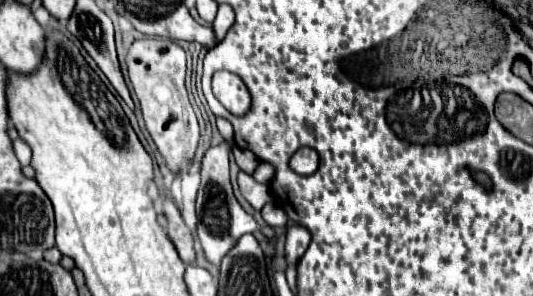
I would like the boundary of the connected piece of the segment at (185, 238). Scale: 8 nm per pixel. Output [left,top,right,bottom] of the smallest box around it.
[162,194,194,264]

